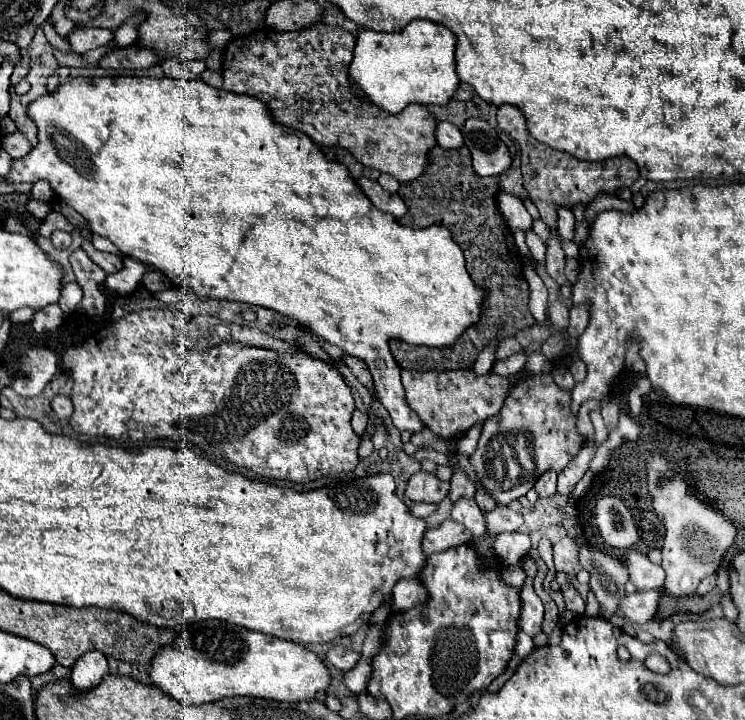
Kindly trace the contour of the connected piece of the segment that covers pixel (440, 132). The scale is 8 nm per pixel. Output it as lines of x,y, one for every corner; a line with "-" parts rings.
438,122
438,126
436,126
436,142
438,142
438,146
442,146
442,148
448,150
448,148
462,146
464,138
462,138
460,130
454,124
450,124
450,122

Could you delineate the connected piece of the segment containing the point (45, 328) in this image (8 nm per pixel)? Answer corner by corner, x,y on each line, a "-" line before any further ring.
50,304
50,306
46,306
46,308
42,308
44,310
44,314
42,316
36,316
34,314
34,318
32,318
32,328
34,328
34,332
52,332
52,330
56,330
56,328
60,328
62,326
62,322
64,322
64,312
60,310
60,306
58,304

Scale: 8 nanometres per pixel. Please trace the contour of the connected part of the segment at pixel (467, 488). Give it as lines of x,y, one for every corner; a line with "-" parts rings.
454,470
454,474
452,474
452,480
450,480
450,492
448,492
448,498
452,500
452,502
458,502
460,498
474,498
474,494
476,494
476,488
474,488
474,484
466,478
466,474
462,472
462,470

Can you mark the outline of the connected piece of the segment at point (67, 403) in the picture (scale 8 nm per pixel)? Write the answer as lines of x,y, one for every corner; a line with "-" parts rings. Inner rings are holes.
54,396
52,408
54,408
54,412
58,414
58,418
64,418
64,420
68,420
68,418
72,416
72,412
74,412
72,400
70,400
68,396

